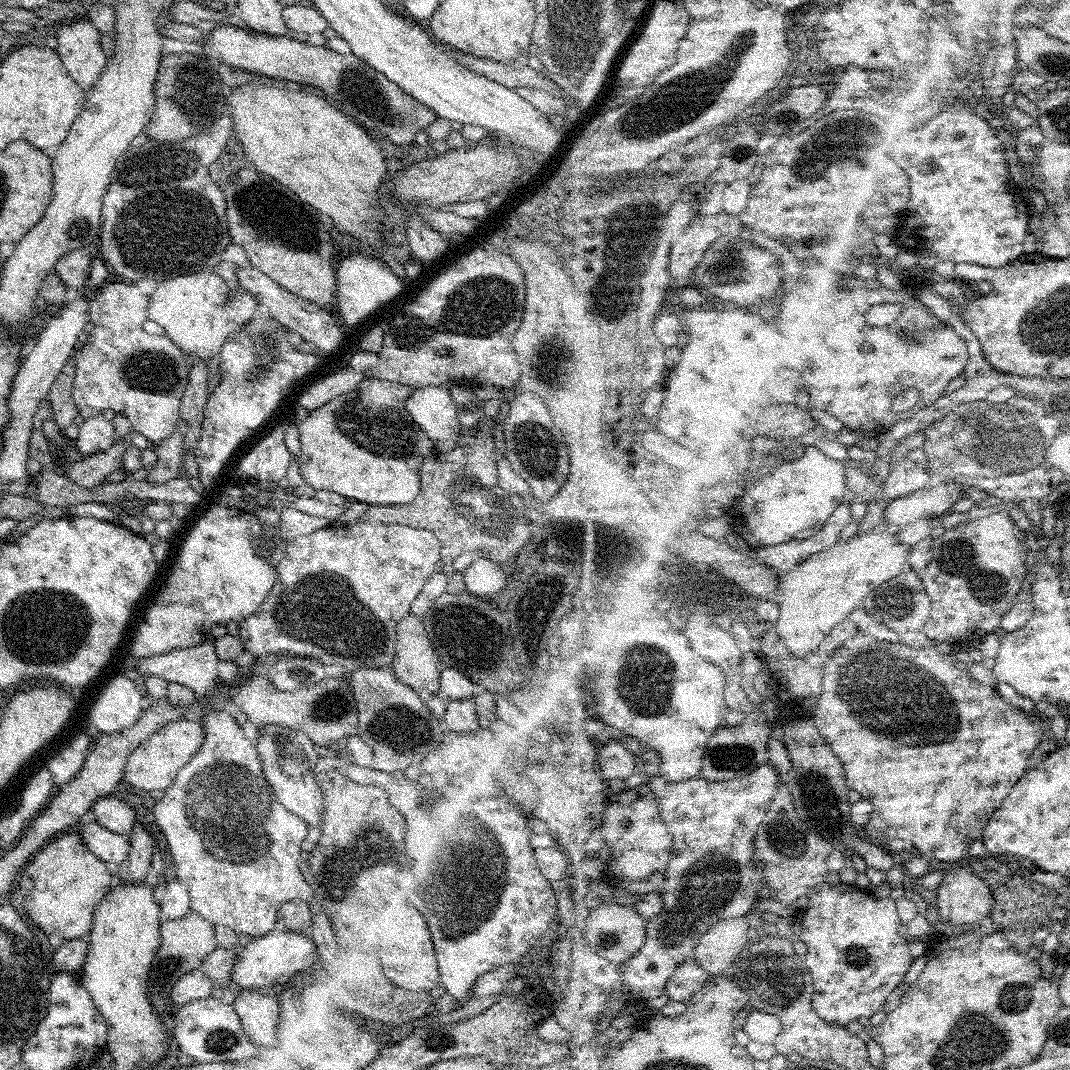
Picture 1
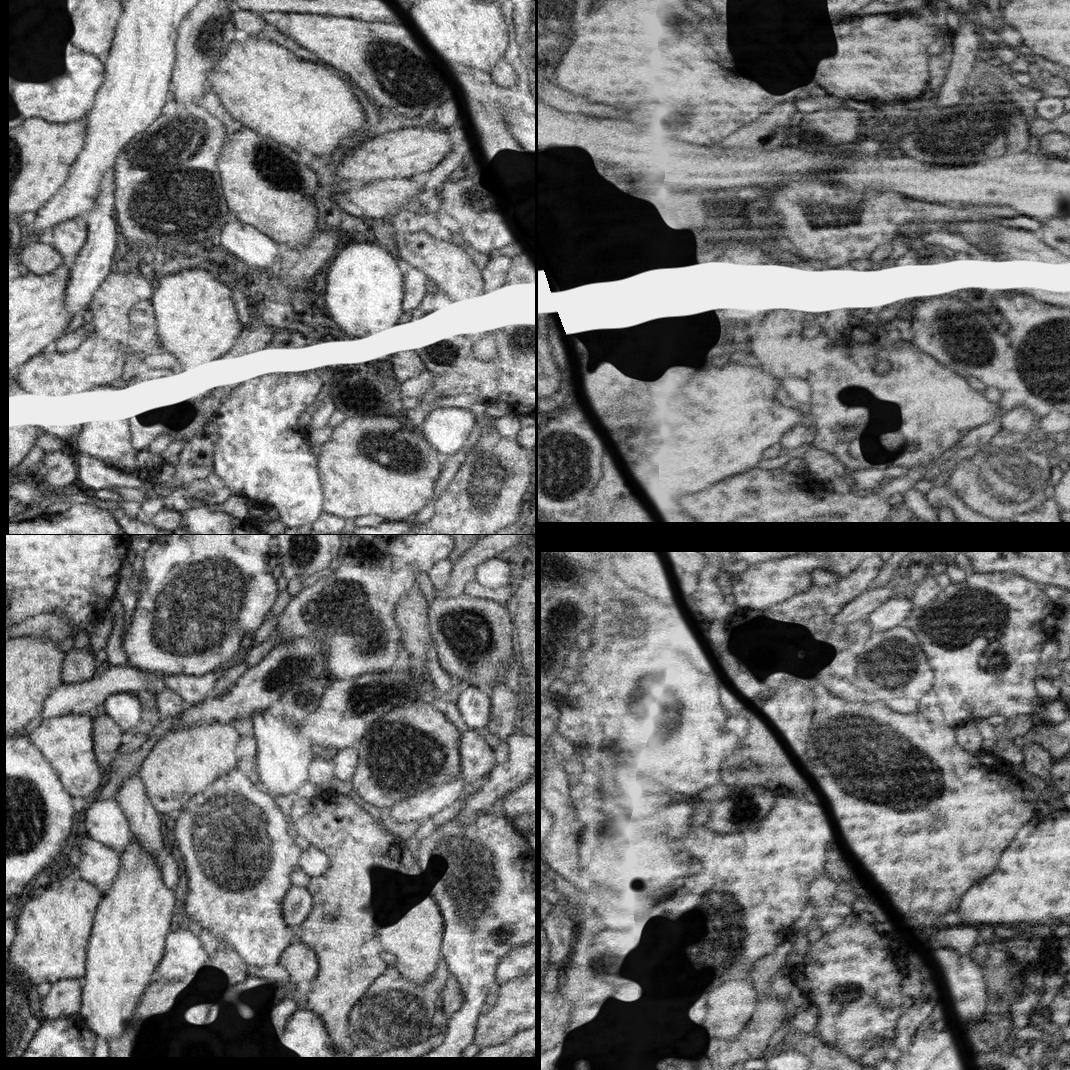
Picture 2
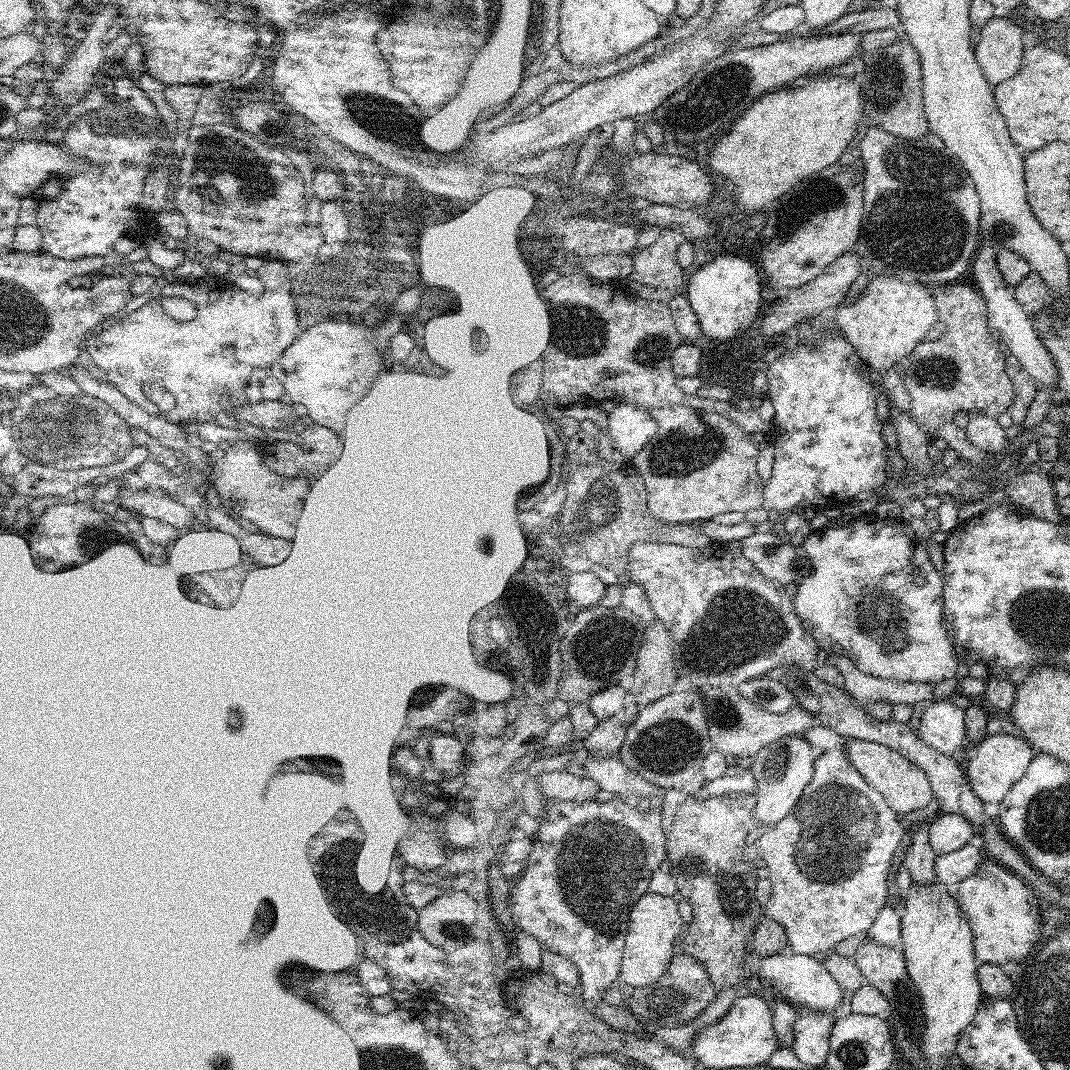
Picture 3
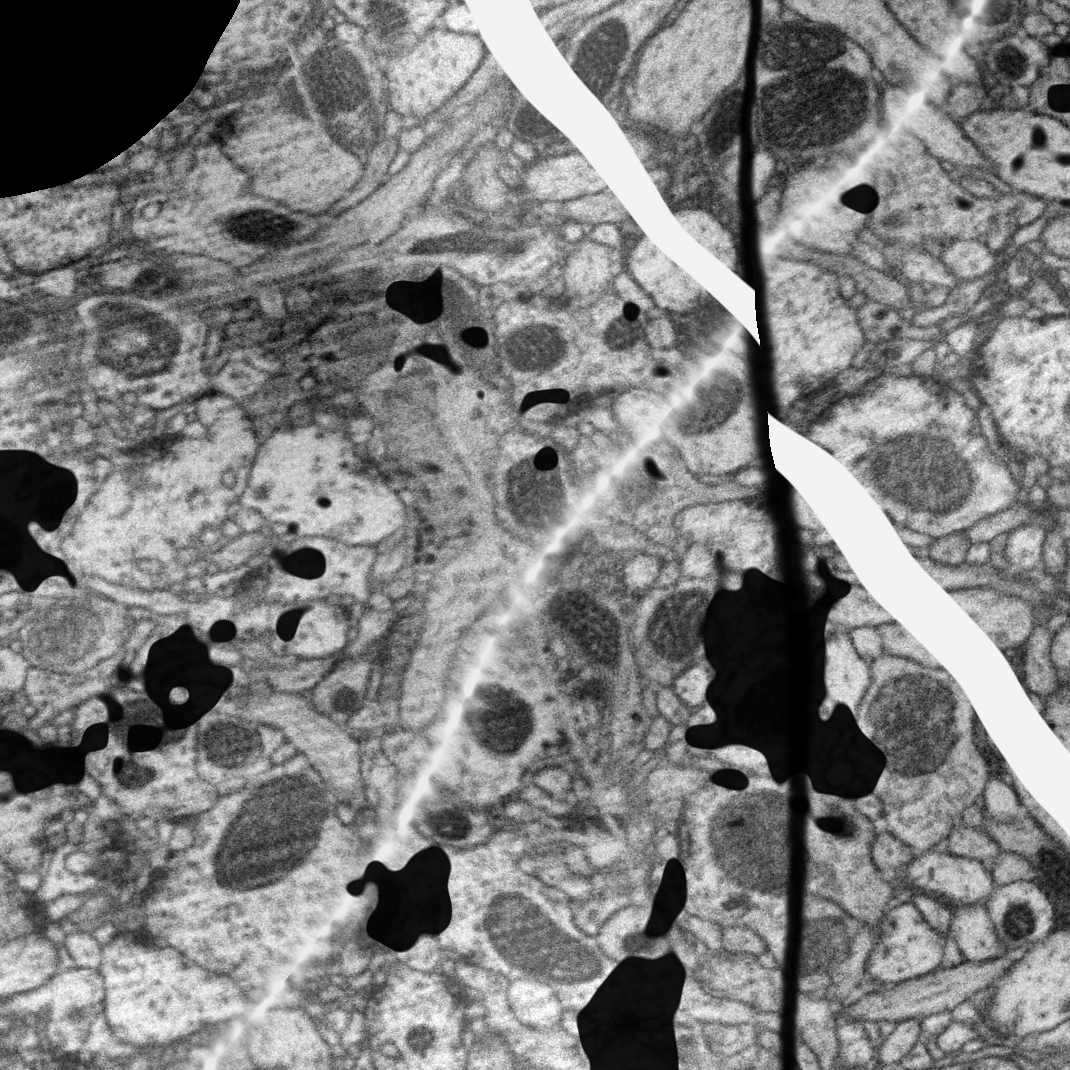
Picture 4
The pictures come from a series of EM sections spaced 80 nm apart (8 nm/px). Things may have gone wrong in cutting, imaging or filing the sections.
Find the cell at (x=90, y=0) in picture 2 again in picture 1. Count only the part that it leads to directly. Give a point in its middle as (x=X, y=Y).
(x=79, y=51)

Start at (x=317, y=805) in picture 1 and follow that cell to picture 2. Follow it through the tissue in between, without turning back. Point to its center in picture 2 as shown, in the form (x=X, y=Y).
(x=280, y=763)

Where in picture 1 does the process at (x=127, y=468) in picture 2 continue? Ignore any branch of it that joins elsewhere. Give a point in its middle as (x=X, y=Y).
(x=96, y=434)

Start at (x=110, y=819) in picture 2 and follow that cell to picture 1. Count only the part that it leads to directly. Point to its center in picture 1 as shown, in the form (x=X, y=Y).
(x=112, y=814)

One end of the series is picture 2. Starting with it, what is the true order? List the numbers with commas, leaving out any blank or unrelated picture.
2, 4, 3, 1

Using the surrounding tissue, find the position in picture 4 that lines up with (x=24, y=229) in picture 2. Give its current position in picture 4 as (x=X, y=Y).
(x=973, y=58)

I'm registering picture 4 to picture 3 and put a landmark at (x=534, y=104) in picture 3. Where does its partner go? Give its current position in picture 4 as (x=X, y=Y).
(x=392, y=162)

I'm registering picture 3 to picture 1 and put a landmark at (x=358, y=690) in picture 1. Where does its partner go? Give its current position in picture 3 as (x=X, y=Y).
(x=708, y=707)

